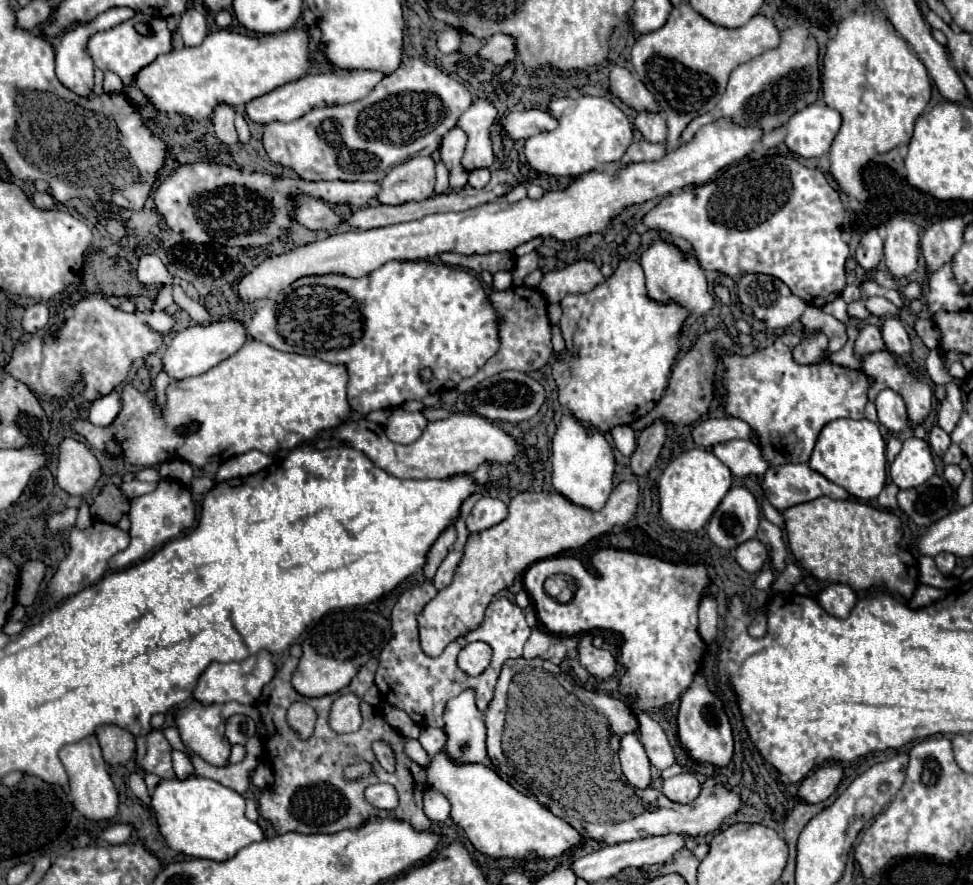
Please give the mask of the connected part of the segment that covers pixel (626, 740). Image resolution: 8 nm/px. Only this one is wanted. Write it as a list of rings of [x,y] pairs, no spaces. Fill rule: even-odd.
[[[626,734],[620,742],[620,764],[626,780],[640,790],[646,790],[650,786],[652,766],[648,762],[648,756],[644,752],[642,742],[634,734]]]

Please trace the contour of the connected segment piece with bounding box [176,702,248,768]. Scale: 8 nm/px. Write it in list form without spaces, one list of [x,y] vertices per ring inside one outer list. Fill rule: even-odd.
[[[192,702],[190,708],[180,708],[176,712],[176,726],[180,730],[184,746],[190,748],[192,752],[196,752],[198,756],[202,756],[208,764],[218,766],[218,768],[228,764],[230,750],[232,750],[232,744],[228,740],[222,740],[224,738],[224,724],[228,720],[228,710],[248,710],[248,708],[238,702],[210,704],[210,706],[202,706],[200,702]]]

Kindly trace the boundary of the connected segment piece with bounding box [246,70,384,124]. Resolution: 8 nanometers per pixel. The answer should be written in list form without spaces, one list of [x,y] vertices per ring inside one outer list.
[[[360,70],[360,72],[326,72],[326,74],[308,74],[304,78],[298,78],[296,82],[288,82],[284,86],[278,86],[276,90],[254,98],[246,104],[246,114],[252,122],[268,124],[268,122],[292,122],[300,116],[304,116],[312,108],[320,106],[334,106],[334,104],[348,104],[364,98],[380,80],[384,74]]]

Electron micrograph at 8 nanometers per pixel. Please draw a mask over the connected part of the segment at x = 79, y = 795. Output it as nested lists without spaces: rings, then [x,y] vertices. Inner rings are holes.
[[[88,736],[80,742],[66,744],[60,750],[60,760],[70,776],[70,792],[74,798],[74,808],[86,818],[86,820],[110,820],[118,812],[118,792],[114,788],[114,782],[106,770],[106,762],[102,758],[100,746],[94,736]]]

